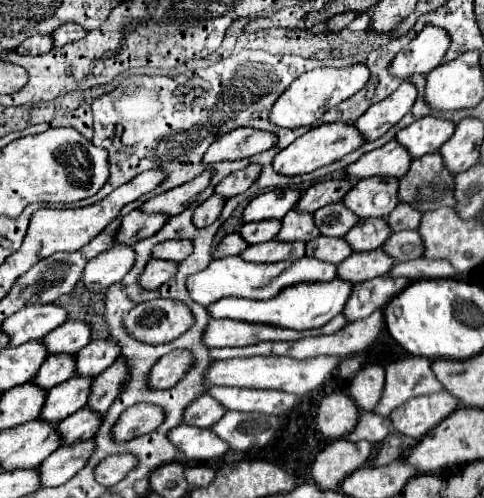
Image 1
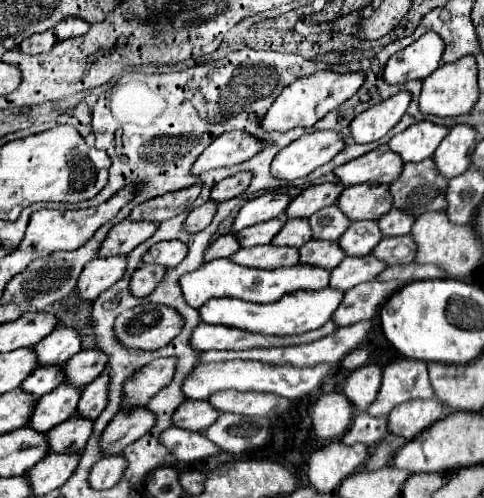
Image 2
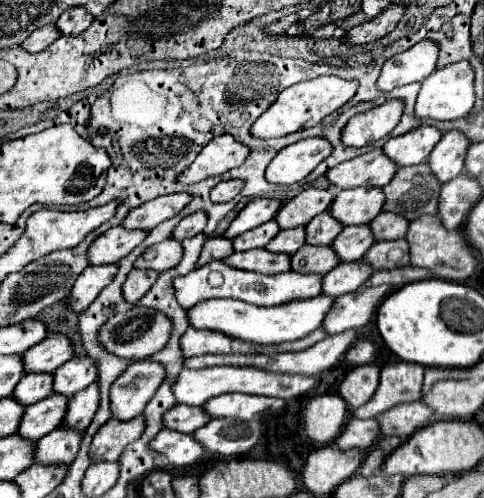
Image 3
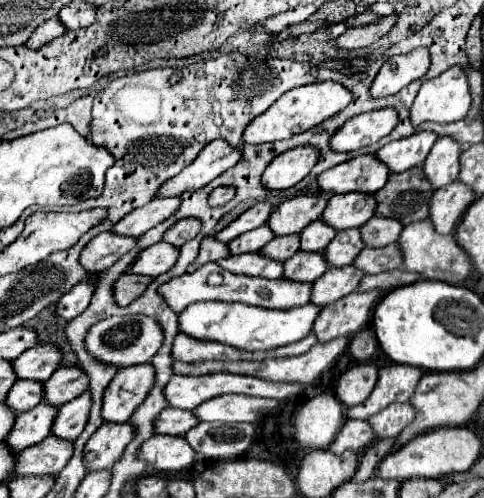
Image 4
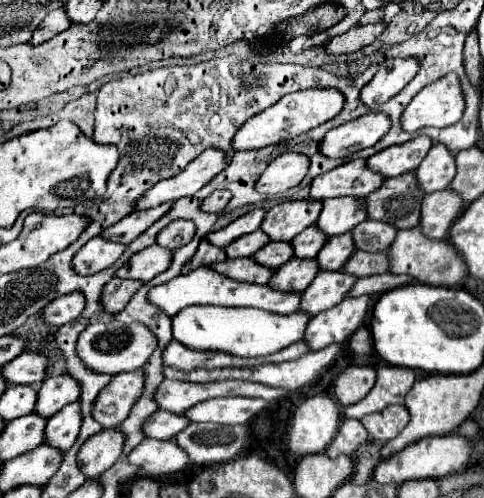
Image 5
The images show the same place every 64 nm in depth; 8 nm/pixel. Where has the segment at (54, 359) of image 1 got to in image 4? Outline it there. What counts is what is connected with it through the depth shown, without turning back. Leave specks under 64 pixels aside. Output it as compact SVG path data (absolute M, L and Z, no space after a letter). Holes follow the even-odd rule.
M18 380L18 382L10 388L10 392L8 392L6 400L4 400L4 404L6 404L14 414L28 412L28 410L32 410L36 404L40 404L40 402L42 402L42 384L32 382L32 380Z

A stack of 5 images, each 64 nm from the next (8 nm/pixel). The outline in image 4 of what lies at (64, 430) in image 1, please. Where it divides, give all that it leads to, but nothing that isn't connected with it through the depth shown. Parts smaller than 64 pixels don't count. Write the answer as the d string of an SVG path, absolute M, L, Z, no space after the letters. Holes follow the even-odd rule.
M48 436L40 444L26 448L16 456L12 476L6 482L22 476L56 476L70 460L72 450L74 446L70 442Z

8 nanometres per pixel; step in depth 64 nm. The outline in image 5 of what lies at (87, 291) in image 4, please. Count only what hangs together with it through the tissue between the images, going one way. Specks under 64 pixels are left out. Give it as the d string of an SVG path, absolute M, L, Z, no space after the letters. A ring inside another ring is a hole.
M72 292L68 296L60 296L56 300L52 300L48 306L44 306L42 310L42 320L48 326L64 326L70 324L72 320L76 320L80 316L84 308L84 296L80 292Z

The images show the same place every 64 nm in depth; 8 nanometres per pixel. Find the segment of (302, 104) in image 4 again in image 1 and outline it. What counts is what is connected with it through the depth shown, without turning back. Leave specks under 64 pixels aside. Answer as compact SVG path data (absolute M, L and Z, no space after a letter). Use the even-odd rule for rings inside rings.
M354 64L350 68L314 68L300 78L296 78L290 88L286 88L270 110L270 122L280 128L312 126L326 110L338 106L352 94L356 94L370 78L370 70L364 64Z

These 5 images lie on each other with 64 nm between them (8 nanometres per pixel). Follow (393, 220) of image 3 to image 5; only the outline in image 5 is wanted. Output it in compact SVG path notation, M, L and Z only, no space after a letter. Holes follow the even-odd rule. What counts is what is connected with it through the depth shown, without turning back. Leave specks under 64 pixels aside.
M364 220L362 224L358 224L352 230L352 238L356 240L356 250L364 250L364 252L382 252L386 250L394 236L396 236L396 228L392 228L386 222L376 222L376 220Z

